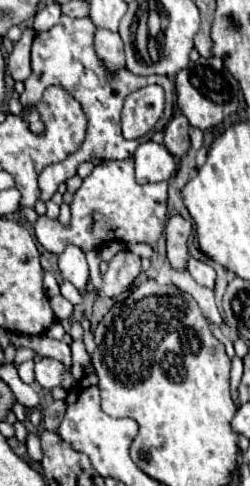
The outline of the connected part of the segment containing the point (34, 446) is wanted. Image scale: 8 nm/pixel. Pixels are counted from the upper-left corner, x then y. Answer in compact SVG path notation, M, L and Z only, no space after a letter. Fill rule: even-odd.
M29 434L29 436L27 436L27 454L29 454L29 460L31 460L31 462L37 462L37 464L41 464L43 452L41 452L39 438L37 438L35 434Z

